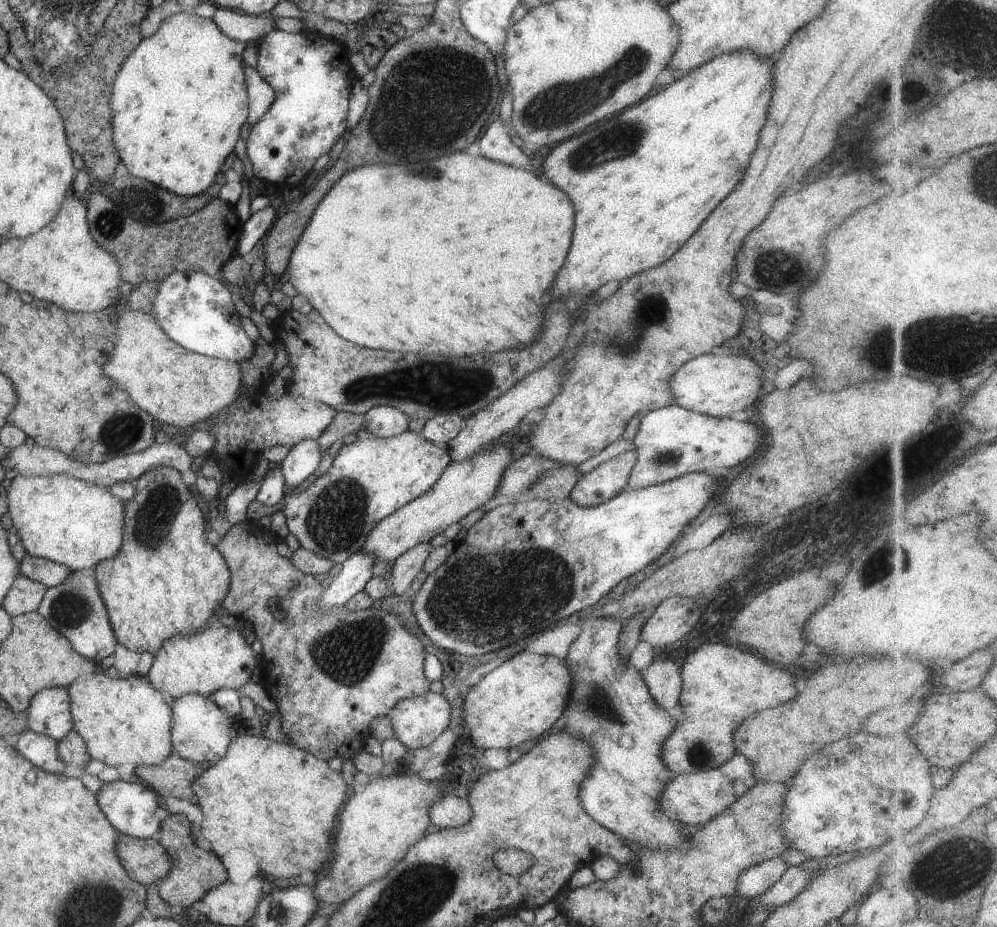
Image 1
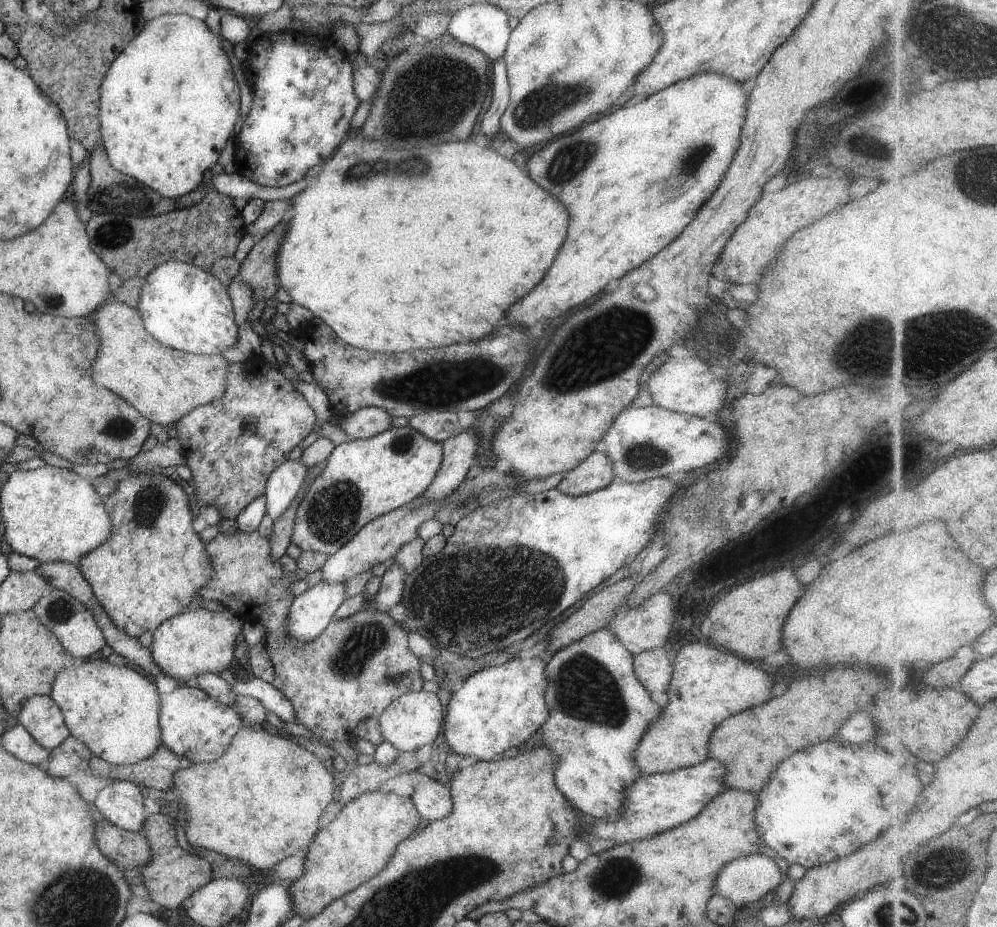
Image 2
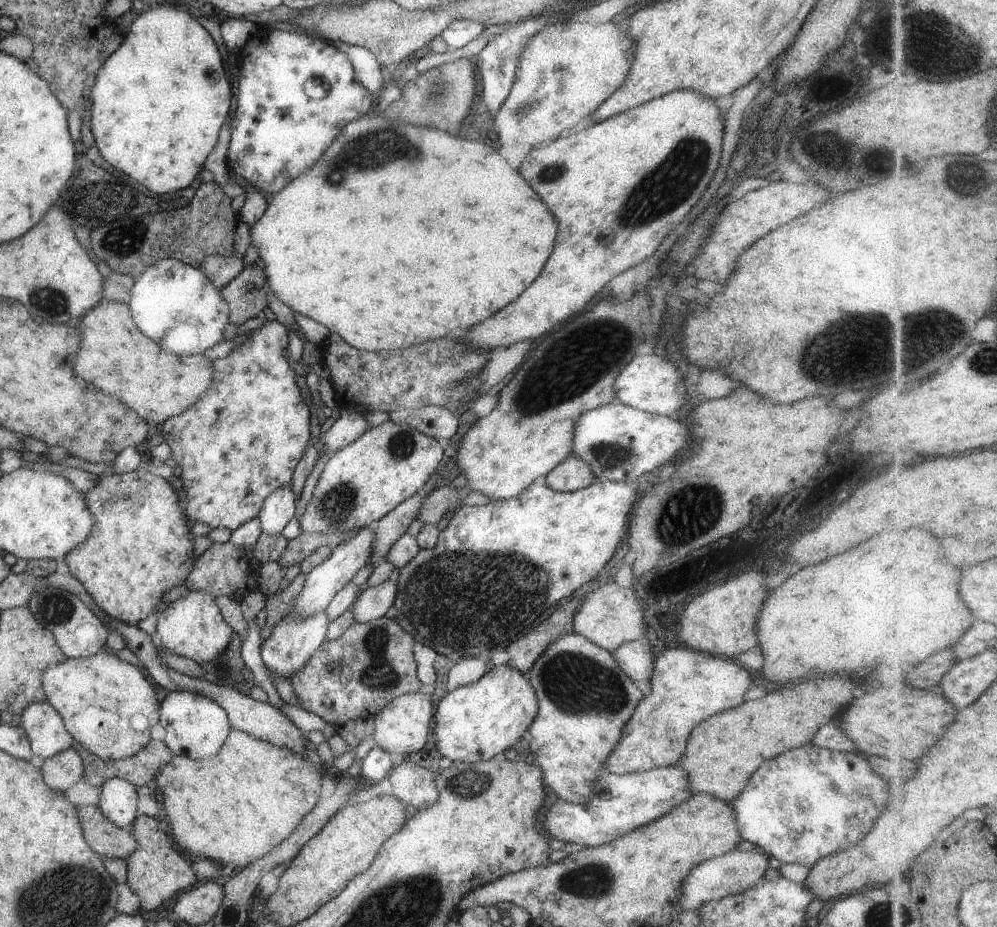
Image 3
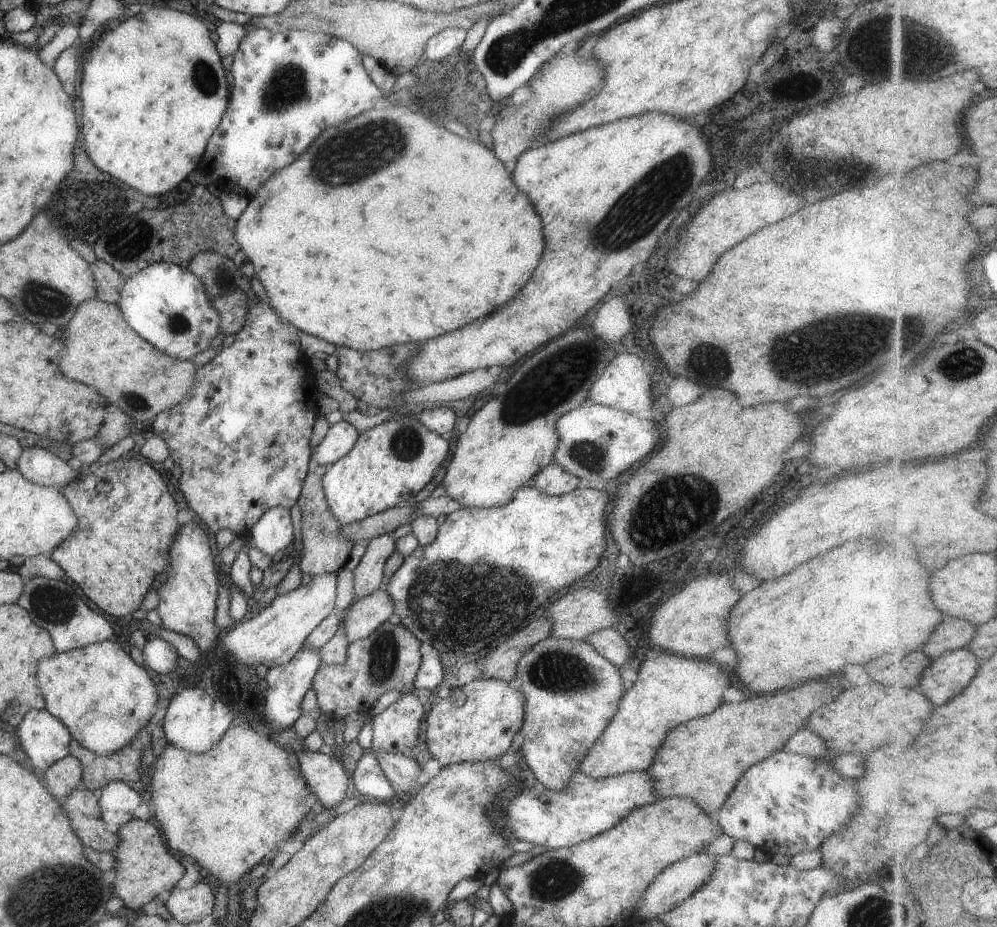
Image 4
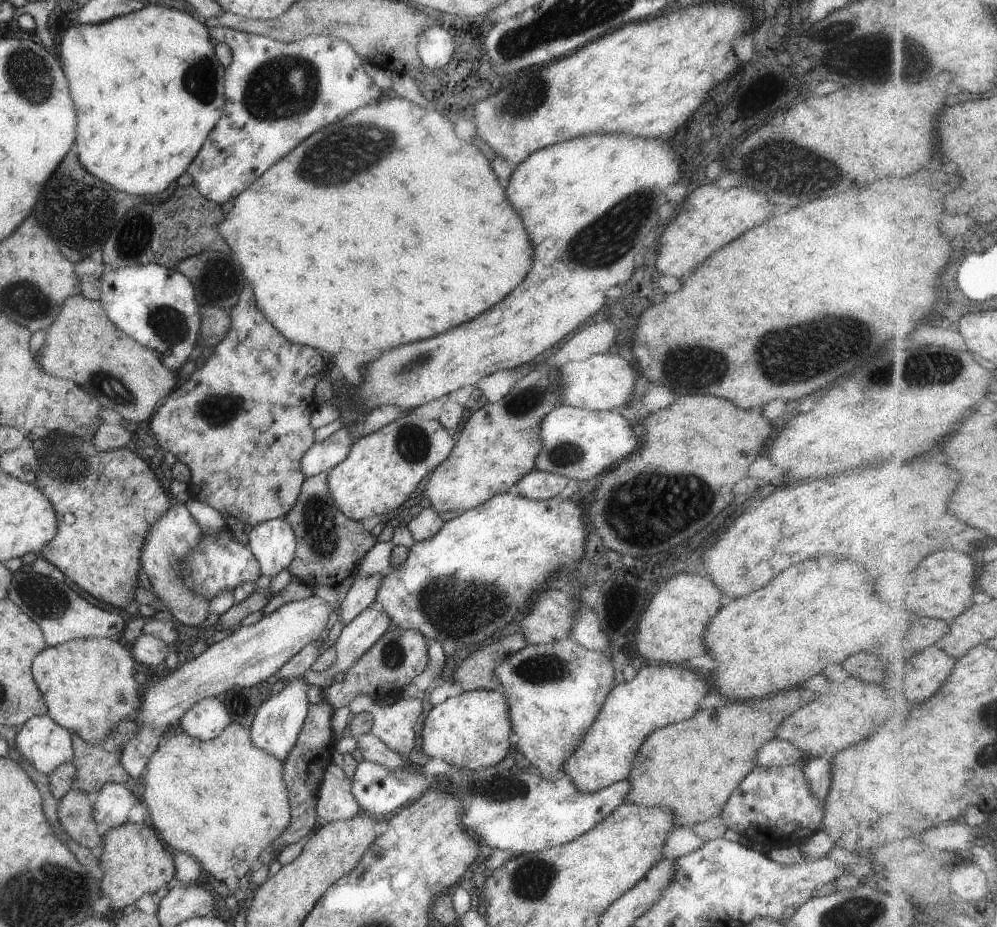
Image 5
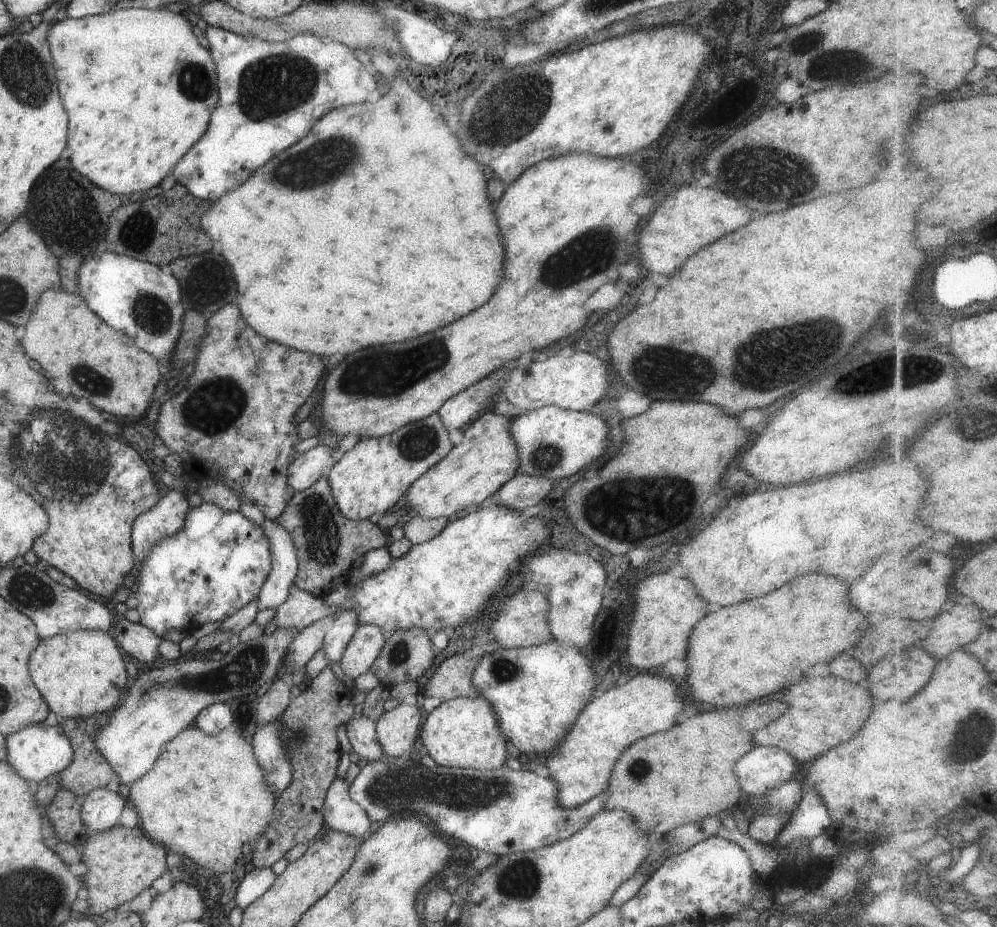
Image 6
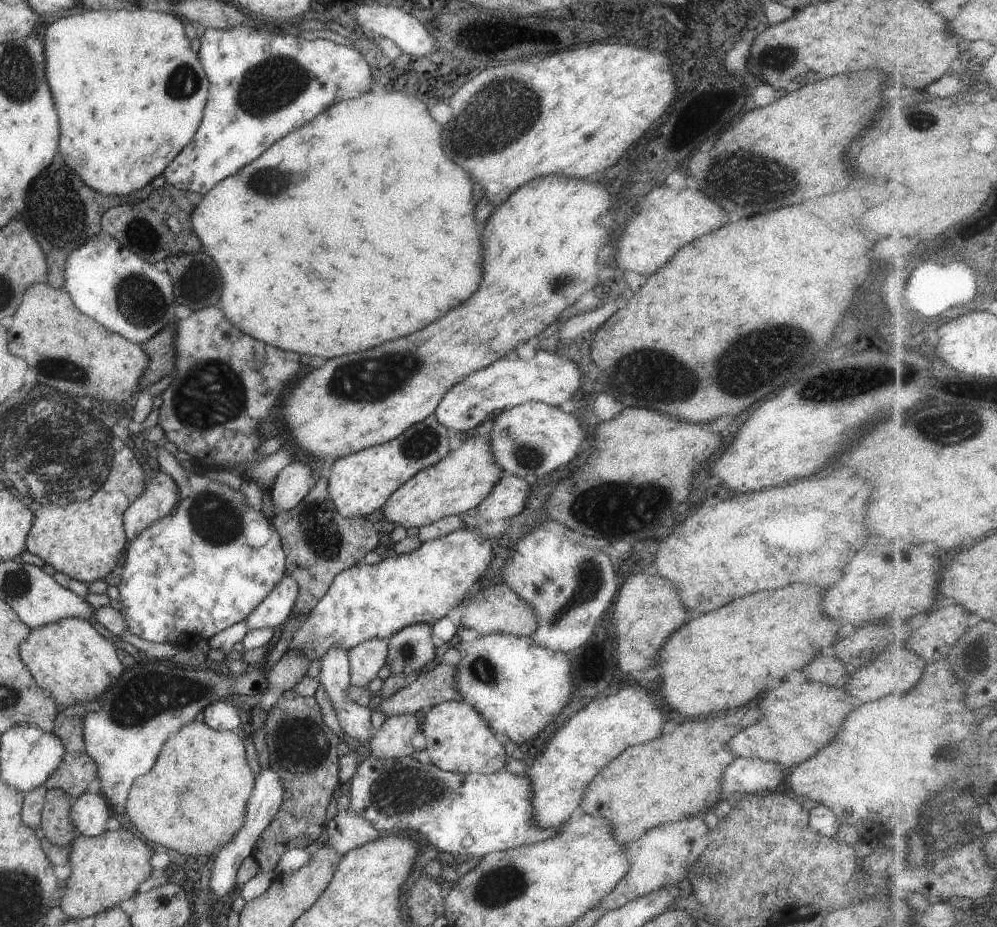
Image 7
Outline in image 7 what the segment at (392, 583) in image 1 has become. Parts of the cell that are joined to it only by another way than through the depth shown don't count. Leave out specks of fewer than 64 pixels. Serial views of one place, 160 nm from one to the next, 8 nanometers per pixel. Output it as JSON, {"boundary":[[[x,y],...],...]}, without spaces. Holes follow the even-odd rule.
{"boundary":[[[380,638],[362,640],[347,651],[350,684],[365,688],[368,682],[376,679],[379,668],[385,665],[387,640]]]}

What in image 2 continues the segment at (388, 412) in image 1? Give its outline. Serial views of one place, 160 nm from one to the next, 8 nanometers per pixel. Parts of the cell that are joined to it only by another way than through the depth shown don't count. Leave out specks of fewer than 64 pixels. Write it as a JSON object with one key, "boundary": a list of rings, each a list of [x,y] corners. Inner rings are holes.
{"boundary":[[[361,407],[341,418],[339,428],[349,440],[366,439],[382,433],[391,424],[391,416],[382,408]]]}

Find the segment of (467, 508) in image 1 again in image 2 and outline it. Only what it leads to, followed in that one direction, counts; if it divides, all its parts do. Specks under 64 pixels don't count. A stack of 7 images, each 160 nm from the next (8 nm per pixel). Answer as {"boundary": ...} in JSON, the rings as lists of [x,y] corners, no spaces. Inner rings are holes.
{"boundary":[[[445,499],[434,501],[409,501],[384,515],[365,523],[341,548],[327,555],[321,565],[321,581],[324,583],[345,583],[356,574],[369,571],[379,562],[388,563],[401,545],[417,537],[417,528],[421,522],[431,520]]]}

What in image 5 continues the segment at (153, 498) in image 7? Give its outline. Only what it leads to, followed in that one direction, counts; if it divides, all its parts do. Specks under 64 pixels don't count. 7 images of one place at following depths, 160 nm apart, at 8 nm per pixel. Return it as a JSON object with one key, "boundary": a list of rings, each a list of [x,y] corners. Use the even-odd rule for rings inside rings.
{"boundary":[[[177,502],[150,526],[140,554],[140,568],[152,585],[160,613],[191,628],[199,626],[205,620],[209,600],[188,589],[184,580],[177,574],[180,572],[180,565],[184,563],[182,560],[200,540],[200,533],[199,525],[191,517],[184,503]]]}

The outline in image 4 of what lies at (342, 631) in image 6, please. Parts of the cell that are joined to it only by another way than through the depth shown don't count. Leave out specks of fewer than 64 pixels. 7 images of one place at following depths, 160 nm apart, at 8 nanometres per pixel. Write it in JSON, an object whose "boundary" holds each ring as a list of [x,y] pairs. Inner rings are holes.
{"boundary":[[[383,533],[368,540],[367,547],[353,573],[353,600],[370,595],[381,584],[384,562],[395,551],[391,533]]]}

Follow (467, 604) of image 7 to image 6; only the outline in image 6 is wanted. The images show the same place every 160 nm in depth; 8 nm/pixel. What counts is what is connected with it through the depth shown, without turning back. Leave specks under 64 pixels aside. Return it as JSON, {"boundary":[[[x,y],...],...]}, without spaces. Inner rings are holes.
{"boundary":[[[536,590],[516,591],[502,600],[501,610],[497,618],[491,622],[493,642],[500,648],[518,648],[530,645],[544,644],[551,641],[551,632],[547,628],[547,600]]]}

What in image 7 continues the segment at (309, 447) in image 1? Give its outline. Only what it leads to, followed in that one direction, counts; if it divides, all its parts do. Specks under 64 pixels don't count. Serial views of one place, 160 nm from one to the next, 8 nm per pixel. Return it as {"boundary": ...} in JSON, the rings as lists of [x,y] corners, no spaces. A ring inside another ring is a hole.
{"boundary":[[[291,575],[285,576],[273,590],[246,616],[248,630],[275,628],[288,617],[296,599],[298,584]]]}

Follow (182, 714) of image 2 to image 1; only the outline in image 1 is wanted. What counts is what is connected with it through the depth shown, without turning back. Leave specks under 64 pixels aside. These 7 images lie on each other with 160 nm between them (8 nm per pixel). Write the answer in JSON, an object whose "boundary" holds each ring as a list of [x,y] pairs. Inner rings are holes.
{"boundary":[[[184,694],[169,700],[171,715],[170,739],[172,752],[194,763],[215,763],[223,758],[231,740],[241,731],[239,719],[221,710],[211,698]]]}

